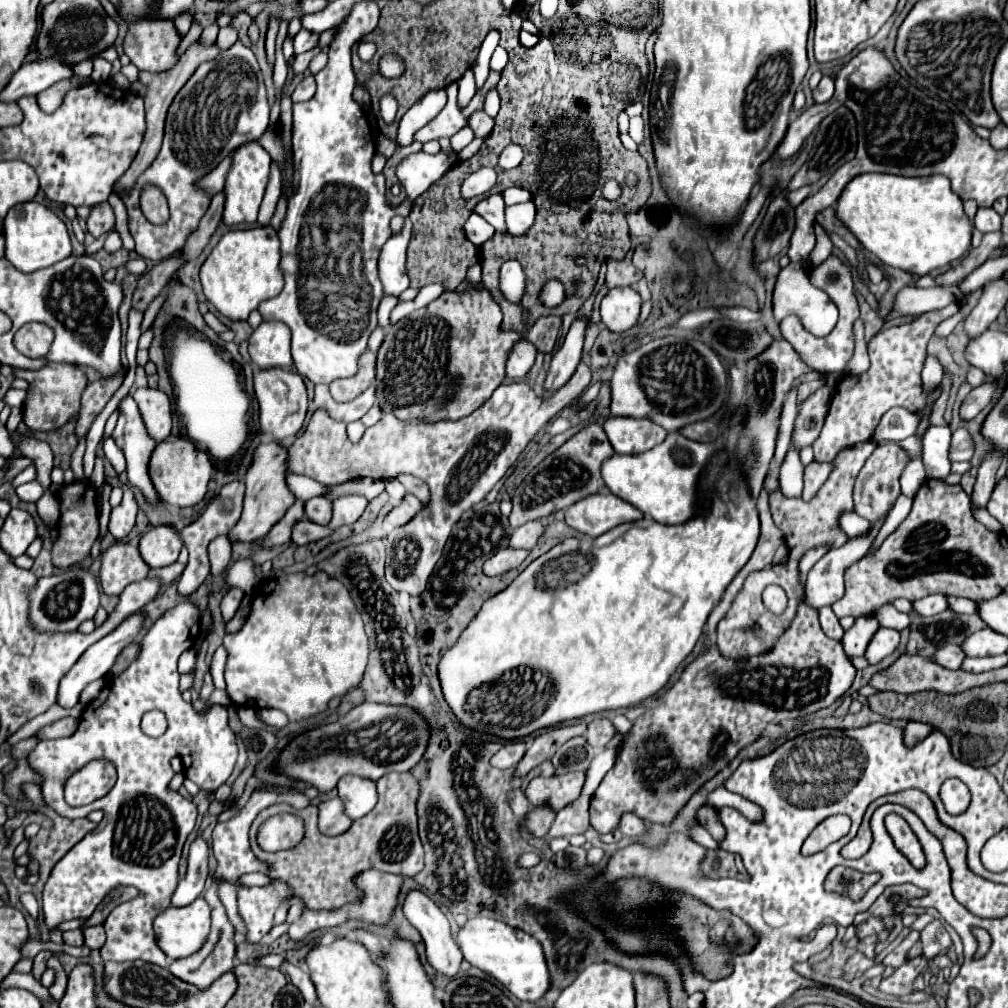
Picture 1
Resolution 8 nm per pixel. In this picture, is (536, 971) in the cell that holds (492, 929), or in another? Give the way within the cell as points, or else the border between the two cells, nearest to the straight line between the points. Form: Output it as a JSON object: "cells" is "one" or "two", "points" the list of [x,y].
{"cells":"one","points":[[509,959]]}

